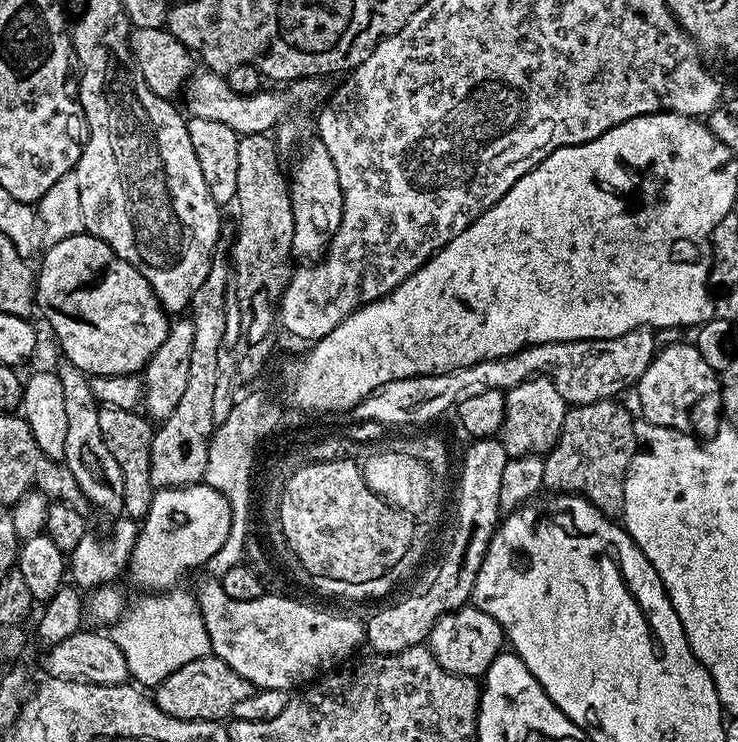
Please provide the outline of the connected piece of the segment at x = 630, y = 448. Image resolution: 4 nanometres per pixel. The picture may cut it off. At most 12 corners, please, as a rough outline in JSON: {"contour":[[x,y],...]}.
{"contour":[[616,404],[569,407],[544,488],[624,515],[638,424]]}

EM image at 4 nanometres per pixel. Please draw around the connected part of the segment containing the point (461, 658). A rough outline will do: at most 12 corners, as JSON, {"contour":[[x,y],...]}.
{"contour":[[481,608],[446,614],[426,647],[446,670],[480,678],[506,630]]}

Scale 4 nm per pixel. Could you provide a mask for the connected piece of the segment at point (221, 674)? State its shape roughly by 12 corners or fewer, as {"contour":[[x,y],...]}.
{"contour":[[209,654],[155,685],[176,718],[224,722],[254,685]]}

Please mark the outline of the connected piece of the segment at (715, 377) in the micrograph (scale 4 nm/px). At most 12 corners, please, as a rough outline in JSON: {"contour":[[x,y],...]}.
{"contour":[[695,343],[661,347],[638,385],[649,425],[707,438],[718,373]]}

